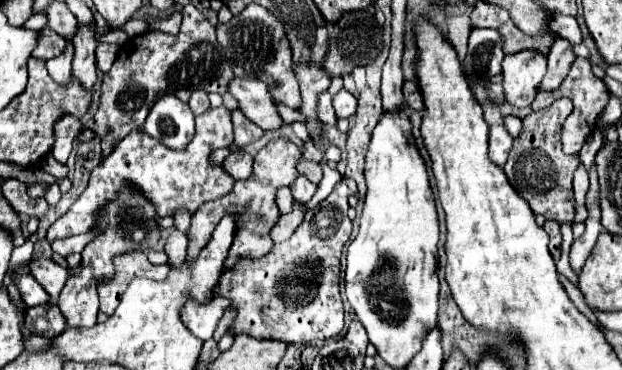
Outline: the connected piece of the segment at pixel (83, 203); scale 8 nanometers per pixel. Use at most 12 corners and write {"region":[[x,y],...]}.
{"region":[[230,110],[196,116],[184,150],[130,132],[46,238],[94,228],[124,184],[160,218],[222,198],[234,180],[212,148],[234,142]]}

